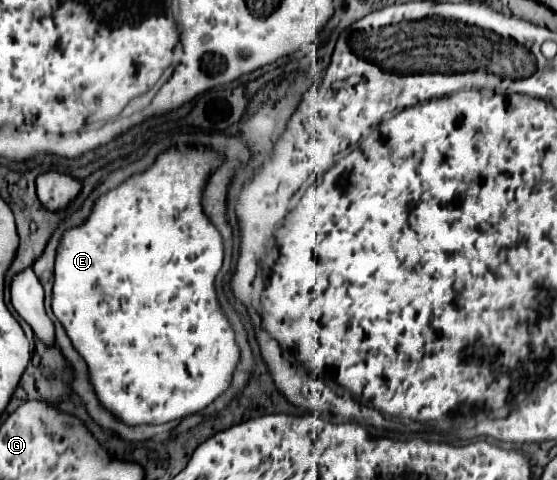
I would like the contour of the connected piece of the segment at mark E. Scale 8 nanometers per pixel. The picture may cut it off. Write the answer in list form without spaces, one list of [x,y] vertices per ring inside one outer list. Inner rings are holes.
[[[202,146],[172,147],[157,157],[157,162],[145,170],[143,174],[131,176],[125,180],[119,188],[113,188],[105,196],[101,196],[87,218],[85,224],[71,228],[63,234],[61,244],[57,248],[57,260],[55,260],[55,284],[53,284],[53,314],[57,320],[65,326],[67,336],[71,338],[75,350],[85,358],[91,374],[93,388],[101,400],[101,404],[111,410],[119,420],[125,424],[163,424],[171,422],[177,418],[185,418],[189,414],[195,414],[203,410],[207,404],[211,404],[221,392],[227,390],[231,384],[231,376],[239,364],[239,346],[235,344],[235,334],[223,316],[217,296],[215,296],[215,276],[223,264],[223,242],[221,234],[217,228],[209,222],[209,218],[201,212],[201,196],[203,195],[203,186],[209,174],[220,166],[223,157],[218,151],[208,149]],[[171,260],[183,260],[181,266],[173,268]]]

